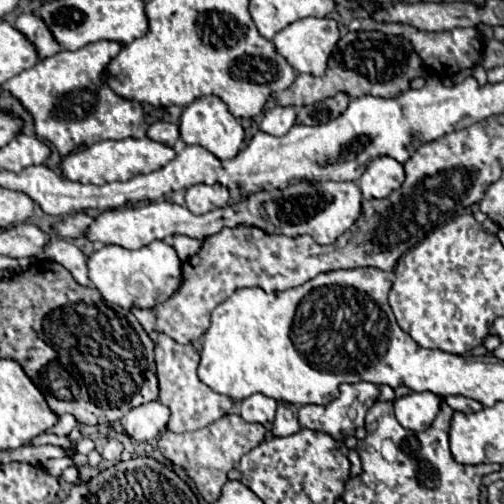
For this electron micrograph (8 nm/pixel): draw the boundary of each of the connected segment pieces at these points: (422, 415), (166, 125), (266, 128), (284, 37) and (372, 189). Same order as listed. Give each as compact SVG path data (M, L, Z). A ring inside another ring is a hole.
M411 392L411 394L395 400L393 404L395 404L395 416L397 416L399 424L403 428L421 432L421 430L429 428L429 424L435 420L441 398L433 392Z
M155 122L155 124L151 124L147 136L165 146L175 146L175 142L179 140L179 126L171 124L171 122Z
M275 106L265 110L261 120L261 130L273 136L283 136L295 124L295 108L293 106Z
M325 16L325 18L303 18L303 20L289 24L273 38L273 44L275 44L277 52L281 52L297 72L323 76L325 68L327 68L327 60L329 60L331 52L335 50L339 38L341 38L341 34L339 34L337 22L333 18Z
M379 156L369 164L369 168L359 178L359 188L365 200L385 198L393 190L399 190L403 180L405 180L403 166L389 156Z

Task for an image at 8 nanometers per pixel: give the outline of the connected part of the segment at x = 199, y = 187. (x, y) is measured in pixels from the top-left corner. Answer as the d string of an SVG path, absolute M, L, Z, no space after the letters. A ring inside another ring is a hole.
M195 184L185 194L185 204L193 214L207 214L217 206L227 206L229 199L228 189L219 184Z

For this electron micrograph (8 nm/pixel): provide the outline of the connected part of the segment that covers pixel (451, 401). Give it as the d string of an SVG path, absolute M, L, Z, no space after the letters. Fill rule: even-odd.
M449 396L449 398L445 398L445 402L447 402L453 410L463 412L463 414L479 412L479 410L483 408L477 400L473 400L473 398L465 398L465 396Z

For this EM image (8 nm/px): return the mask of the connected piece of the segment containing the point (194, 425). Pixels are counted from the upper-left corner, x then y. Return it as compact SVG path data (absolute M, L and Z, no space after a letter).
M159 334L155 342L155 362L157 362L157 378L159 378L159 400L171 410L171 418L167 424L171 432L201 430L229 412L231 398L213 392L197 378L199 354L193 346L177 344L169 336Z

